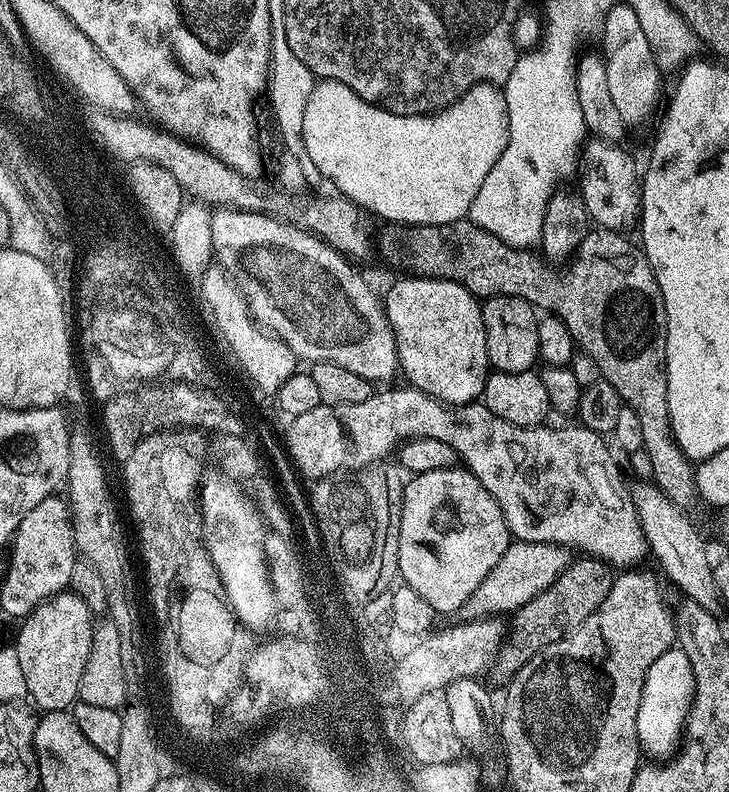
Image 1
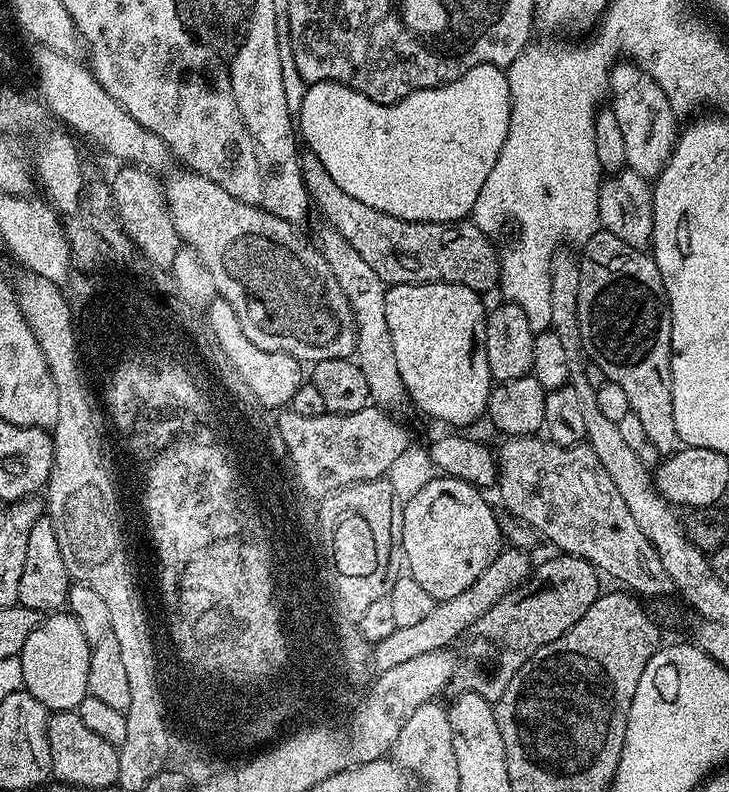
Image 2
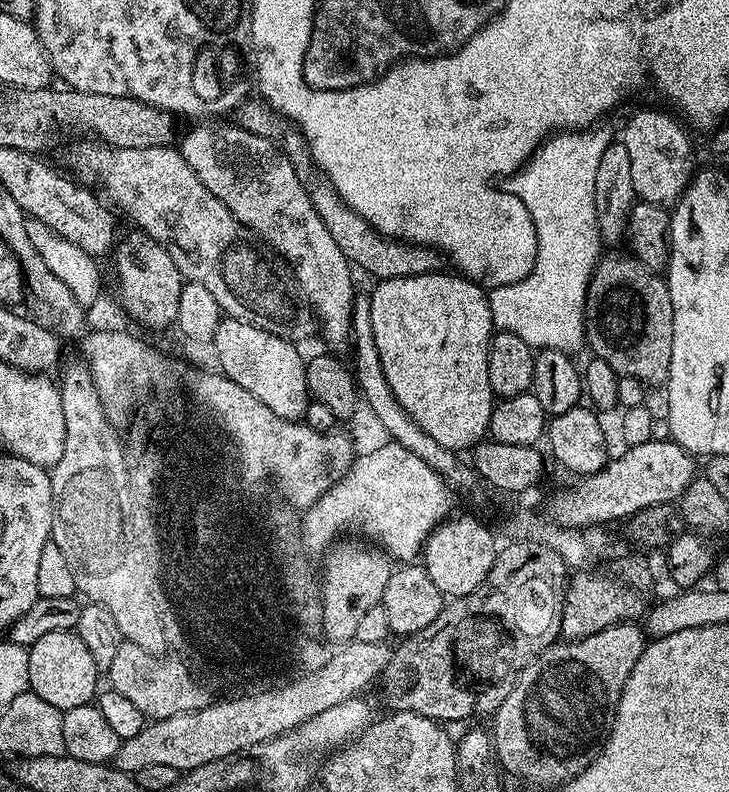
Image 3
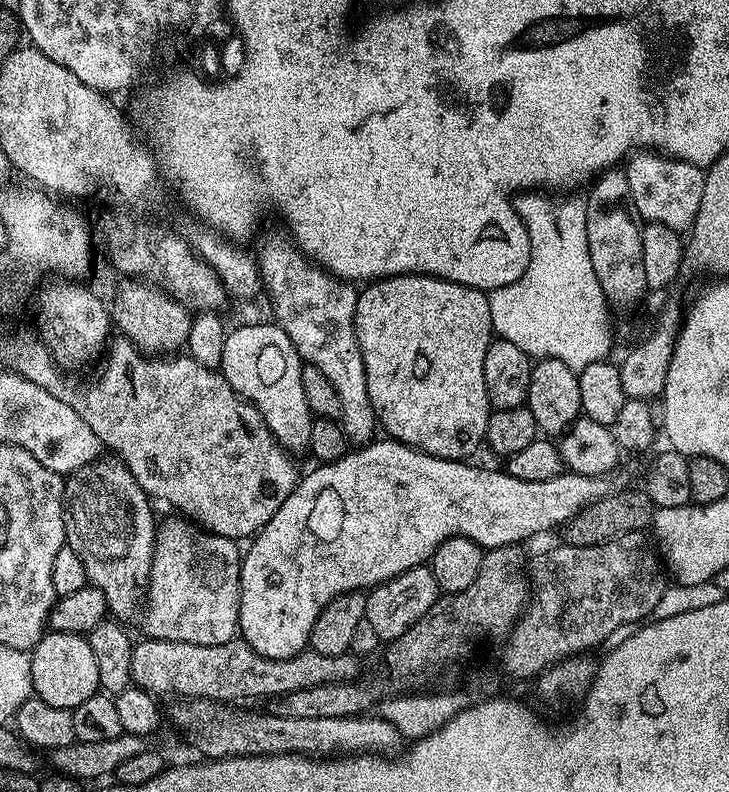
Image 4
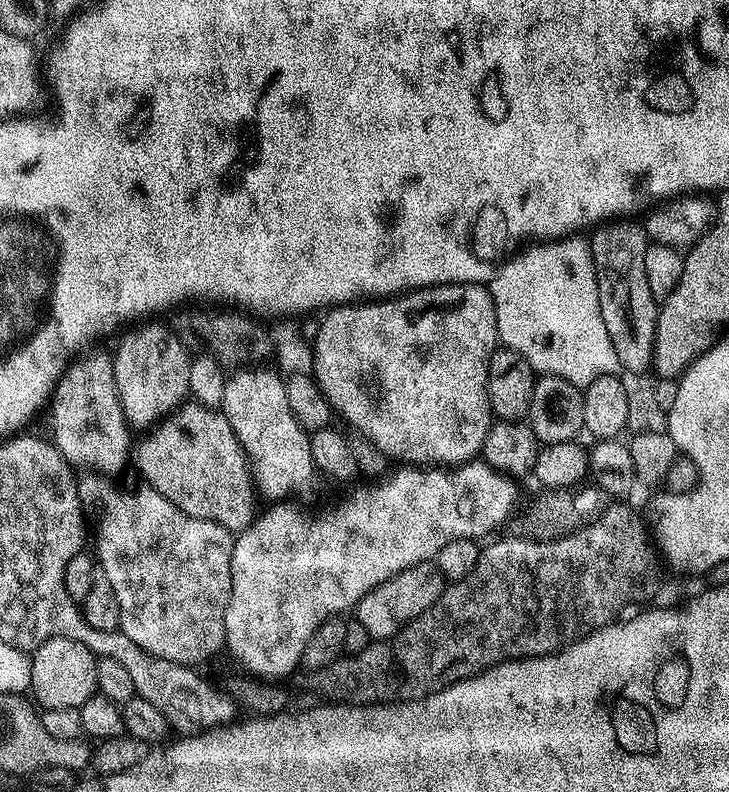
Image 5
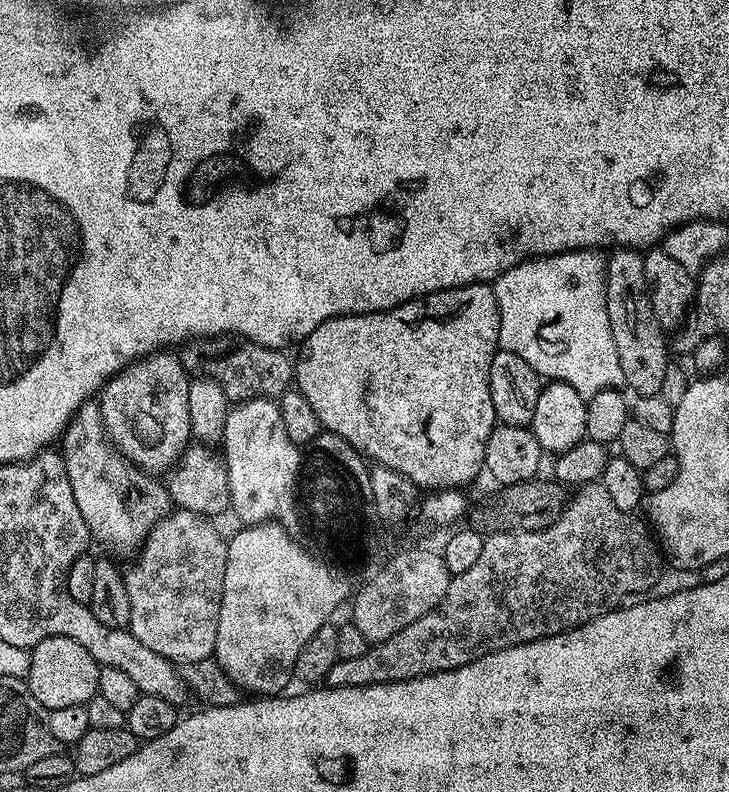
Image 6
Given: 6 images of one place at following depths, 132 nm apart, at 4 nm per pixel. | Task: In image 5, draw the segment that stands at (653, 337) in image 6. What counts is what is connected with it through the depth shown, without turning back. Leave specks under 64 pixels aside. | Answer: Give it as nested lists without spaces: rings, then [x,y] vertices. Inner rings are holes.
[[[611,218],[595,225],[590,232],[592,261],[598,282],[598,306],[602,310],[602,322],[606,322],[606,334],[610,334],[610,342],[614,342],[614,351],[618,353],[618,362],[625,373],[646,372],[651,365],[658,311],[658,302],[654,294],[650,294],[650,282],[646,282],[646,250],[650,241],[643,223],[636,221],[635,224],[632,220],[635,219]]]

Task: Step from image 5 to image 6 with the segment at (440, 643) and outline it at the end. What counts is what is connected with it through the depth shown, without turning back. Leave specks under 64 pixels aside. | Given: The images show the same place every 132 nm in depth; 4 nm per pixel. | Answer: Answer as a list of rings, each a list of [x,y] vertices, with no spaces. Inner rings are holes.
[[[603,482],[577,487],[575,492],[571,499],[569,499],[568,507],[564,509],[563,514],[546,530],[538,530],[537,532],[507,532],[506,534],[485,536],[482,554],[478,558],[478,562],[474,562],[474,566],[470,566],[470,570],[465,570],[463,574],[458,574],[449,579],[448,589],[442,598],[442,602],[438,602],[438,606],[434,606],[434,610],[430,610],[430,614],[422,614],[422,618],[418,618],[418,622],[410,622],[410,626],[405,626],[403,630],[398,630],[398,634],[386,638],[380,644],[372,644],[366,650],[366,654],[359,655],[358,658],[337,660],[328,675],[327,687],[354,688],[356,686],[374,686],[375,684],[389,684],[390,682],[422,678],[423,676],[429,676],[432,672],[449,672],[455,668],[466,666],[470,662],[474,662],[491,652],[506,650],[510,646],[518,646],[519,644],[529,644],[542,638],[563,636],[565,632],[570,631],[572,628],[577,628],[580,624],[590,622],[602,614],[612,612],[615,608],[621,607],[623,598],[627,595],[651,593],[655,589],[662,571],[662,565],[660,565],[660,560],[662,564],[662,552],[654,539],[653,533],[650,531],[649,525],[643,519],[640,519],[641,521],[635,520],[637,517],[633,513],[618,510],[618,506],[614,506],[610,494],[606,494],[606,486]]]

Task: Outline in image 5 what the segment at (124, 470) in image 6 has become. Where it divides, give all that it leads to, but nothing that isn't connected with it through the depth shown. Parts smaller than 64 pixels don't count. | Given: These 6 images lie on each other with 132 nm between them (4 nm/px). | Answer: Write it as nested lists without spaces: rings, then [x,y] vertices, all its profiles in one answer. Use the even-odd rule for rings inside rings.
[[[92,352],[88,360],[81,364],[69,363],[52,391],[51,408],[50,440],[69,465],[77,469],[94,468],[93,471],[98,474],[113,474],[122,471],[127,460],[129,463],[132,444],[131,438],[128,438],[130,425],[120,405],[112,356],[109,353]]]

